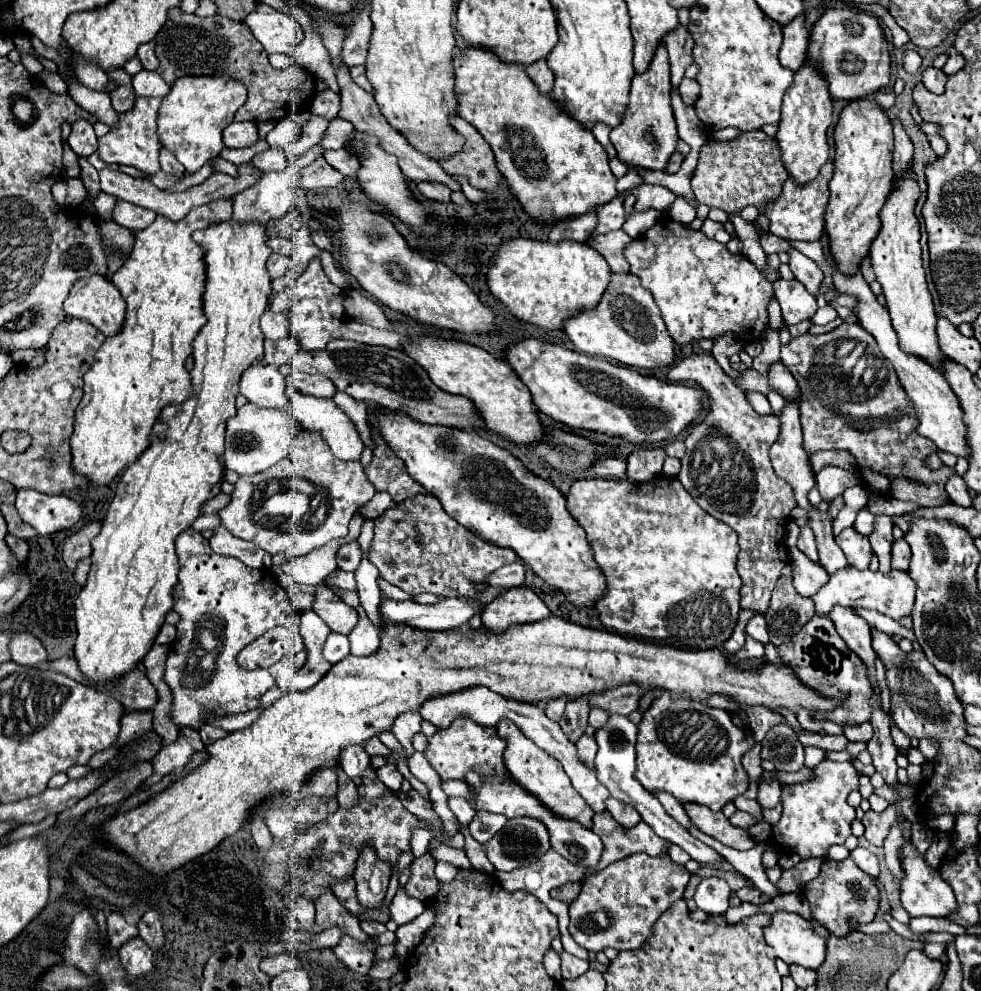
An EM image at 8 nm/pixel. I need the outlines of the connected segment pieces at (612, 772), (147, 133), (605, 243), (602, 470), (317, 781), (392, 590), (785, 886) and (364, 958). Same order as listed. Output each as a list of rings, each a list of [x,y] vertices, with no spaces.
[[[609,714],[609,722],[607,726],[603,726],[601,730],[595,732],[595,740],[599,744],[599,752],[597,752],[597,774],[599,780],[609,788],[611,796],[625,802],[625,804],[633,804],[637,808],[637,812],[641,814],[641,818],[655,830],[657,836],[681,846],[693,860],[701,862],[701,864],[721,864],[723,858],[709,846],[705,846],[703,842],[699,842],[697,838],[693,838],[685,828],[681,828],[681,824],[677,824],[665,810],[663,806],[657,802],[657,798],[647,792],[637,780],[635,780],[635,740],[637,740],[637,726],[633,722],[629,722],[629,718],[625,716],[613,716]]]
[[[137,98],[133,110],[119,114],[117,130],[111,130],[103,138],[99,138],[99,156],[105,162],[127,164],[143,172],[145,178],[159,172],[159,136],[157,136],[157,108],[163,98]]]
[[[615,230],[609,234],[601,234],[597,238],[591,238],[589,246],[595,248],[607,260],[607,264],[611,266],[611,270],[615,274],[627,274],[629,264],[623,258],[623,248],[629,242],[631,242],[631,238],[623,230]]]
[[[603,458],[603,460],[597,460],[589,468],[589,472],[599,478],[625,478],[625,466],[627,464],[619,458]]]
[[[325,768],[325,770],[319,770],[311,776],[311,780],[305,784],[301,796],[309,796],[309,794],[315,794],[315,796],[321,796],[321,798],[329,798],[329,796],[335,796],[337,794],[337,768]]]
[[[379,578],[379,588],[381,588],[381,592],[383,592],[385,598],[397,598],[397,600],[409,600],[411,598],[403,590],[399,590],[397,586],[393,586],[393,584],[389,584],[389,582],[385,582],[381,578]]]
[[[809,858],[799,862],[795,868],[785,870],[781,874],[781,880],[777,882],[777,890],[779,892],[799,892],[809,880],[813,880],[819,874],[819,866],[823,860],[819,858]]]
[[[343,936],[339,940],[339,944],[335,944],[331,950],[353,972],[367,974],[371,964],[375,962],[375,948],[377,948],[377,944],[371,938],[369,938],[367,944],[359,944],[357,940],[353,940],[349,936]]]

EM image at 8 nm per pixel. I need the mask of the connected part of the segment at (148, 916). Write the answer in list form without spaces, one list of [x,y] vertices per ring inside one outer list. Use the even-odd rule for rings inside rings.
[[[149,910],[143,914],[143,918],[137,924],[139,928],[139,936],[153,948],[159,950],[163,944],[163,928],[161,928],[161,920],[159,920],[159,912],[157,910]]]

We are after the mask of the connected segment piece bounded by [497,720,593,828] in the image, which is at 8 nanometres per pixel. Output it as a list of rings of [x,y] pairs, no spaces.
[[[499,720],[497,734],[501,736],[501,740],[507,742],[507,748],[503,752],[505,768],[509,770],[509,774],[515,780],[519,780],[521,786],[525,786],[531,794],[535,794],[553,814],[557,814],[565,820],[575,820],[575,822],[583,824],[585,828],[593,826],[593,822],[591,822],[593,810],[589,808],[589,804],[585,804],[585,800],[581,800],[581,794],[571,786],[571,780],[569,780],[569,776],[565,776],[565,770],[557,758],[553,758],[545,750],[537,748],[537,744],[533,744],[533,740],[529,740],[511,720]]]

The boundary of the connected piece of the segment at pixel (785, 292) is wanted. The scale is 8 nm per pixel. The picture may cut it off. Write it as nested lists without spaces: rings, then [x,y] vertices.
[[[777,280],[773,284],[775,298],[781,304],[785,324],[799,324],[809,320],[817,310],[817,300],[809,296],[805,286],[797,280]]]

